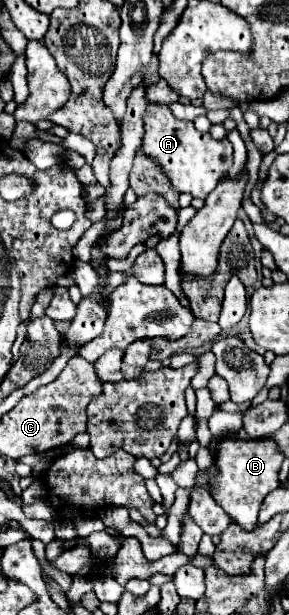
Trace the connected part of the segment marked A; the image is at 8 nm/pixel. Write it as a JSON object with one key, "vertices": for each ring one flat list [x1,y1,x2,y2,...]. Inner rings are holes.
{"vertices":[[148,105,148,109,144,111,144,131,144,155,150,157,164,171,172,187,180,193,190,193,192,197,206,199,232,165,232,145,228,139,216,141,210,137,210,133,200,133,192,121,176,119,168,105]]}

